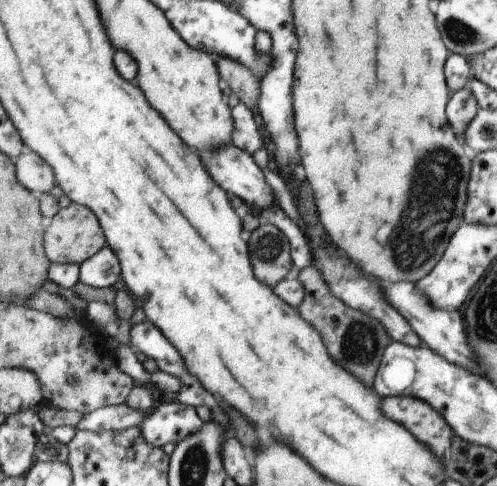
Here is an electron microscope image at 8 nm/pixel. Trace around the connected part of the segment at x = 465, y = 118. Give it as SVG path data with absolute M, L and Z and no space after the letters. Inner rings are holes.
M467 88L456 90L450 93L449 102L447 106L448 123L453 125L457 130L457 140L463 143L463 132L467 128L467 124L473 120L476 115L476 97Z

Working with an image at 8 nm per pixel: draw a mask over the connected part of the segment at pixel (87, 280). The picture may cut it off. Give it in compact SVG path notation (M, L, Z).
M100 248L95 255L90 256L83 263L78 264L78 281L96 292L102 287L110 287L114 284L119 277L119 264L117 264L117 258L115 254L109 250L109 248Z

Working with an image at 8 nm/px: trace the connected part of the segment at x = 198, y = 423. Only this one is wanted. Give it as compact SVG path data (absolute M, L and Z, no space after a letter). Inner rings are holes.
M167 402L159 404L153 409L151 414L147 414L138 428L141 430L141 436L149 444L157 447L166 448L168 444L175 444L191 436L196 430L203 426L202 421L197 417L195 409L191 406L176 402Z

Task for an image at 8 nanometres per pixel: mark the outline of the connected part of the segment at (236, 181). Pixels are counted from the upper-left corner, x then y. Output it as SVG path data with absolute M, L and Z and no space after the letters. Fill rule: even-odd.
M227 144L227 146L219 146L219 150L213 150L213 152L207 152L209 156L207 158L201 158L205 160L205 164L209 164L209 172L213 172L213 180L217 180L217 184L221 184L221 188L225 188L225 192L245 200L245 204L253 204L259 212L261 210L267 210L275 204L276 197L273 194L272 188L269 188L269 183L263 180L263 174L261 170L255 166L255 162L251 160L251 155L244 151L244 149L237 148L233 144Z

